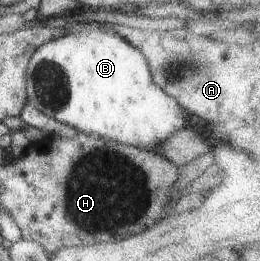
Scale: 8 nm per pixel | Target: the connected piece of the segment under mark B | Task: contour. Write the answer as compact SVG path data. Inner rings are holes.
M77 22L61 29L65 32L58 38L41 44L31 54L24 71L26 100L43 115L85 135L111 138L120 144L154 152L154 146L175 130L191 125L190 117L152 82L144 55L110 28L111 25L105 23Z

